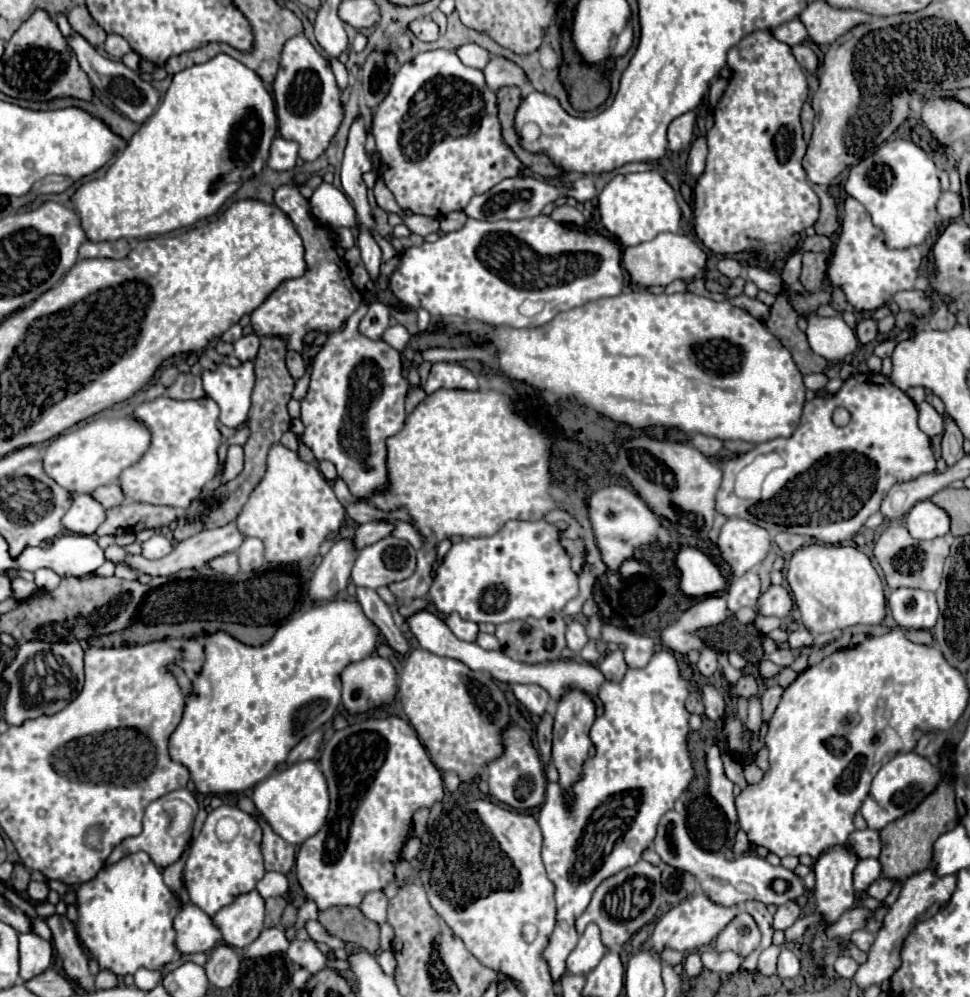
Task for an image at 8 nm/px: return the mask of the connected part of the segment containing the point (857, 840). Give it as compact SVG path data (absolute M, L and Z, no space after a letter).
M872 828L852 832L848 838L848 844L852 844L852 848L856 850L856 854L860 858L878 858L880 850L882 850L880 832L872 830Z

